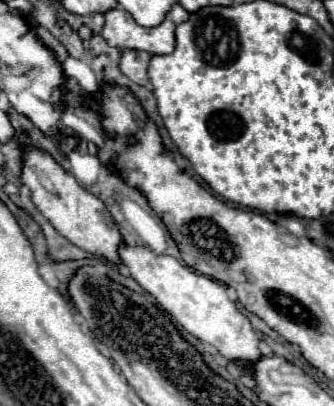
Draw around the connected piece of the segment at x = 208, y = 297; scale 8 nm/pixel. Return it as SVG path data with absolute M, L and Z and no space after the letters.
M121 245L119 255L123 263L129 267L131 277L151 293L157 303L173 315L173 319L193 337L199 341L215 347L225 361L243 361L249 367L263 357L259 349L259 333L251 327L249 319L237 309L237 305L229 299L225 285L195 273L193 269L185 267L181 261L169 255L155 255L147 247L129 247Z

